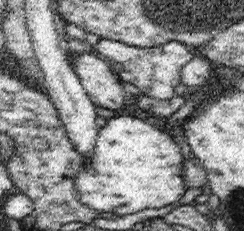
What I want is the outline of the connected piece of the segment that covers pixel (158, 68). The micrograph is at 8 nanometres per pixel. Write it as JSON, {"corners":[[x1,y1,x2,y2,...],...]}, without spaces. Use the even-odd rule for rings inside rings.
{"corners":[[101,39,94,45,94,49,116,63,122,63,123,71,118,73,122,83,136,85,142,94,156,99,172,99,176,93,174,87,181,83,181,69,193,58,186,44,179,41,169,41,154,47,136,47,128,43,112,39]]}

